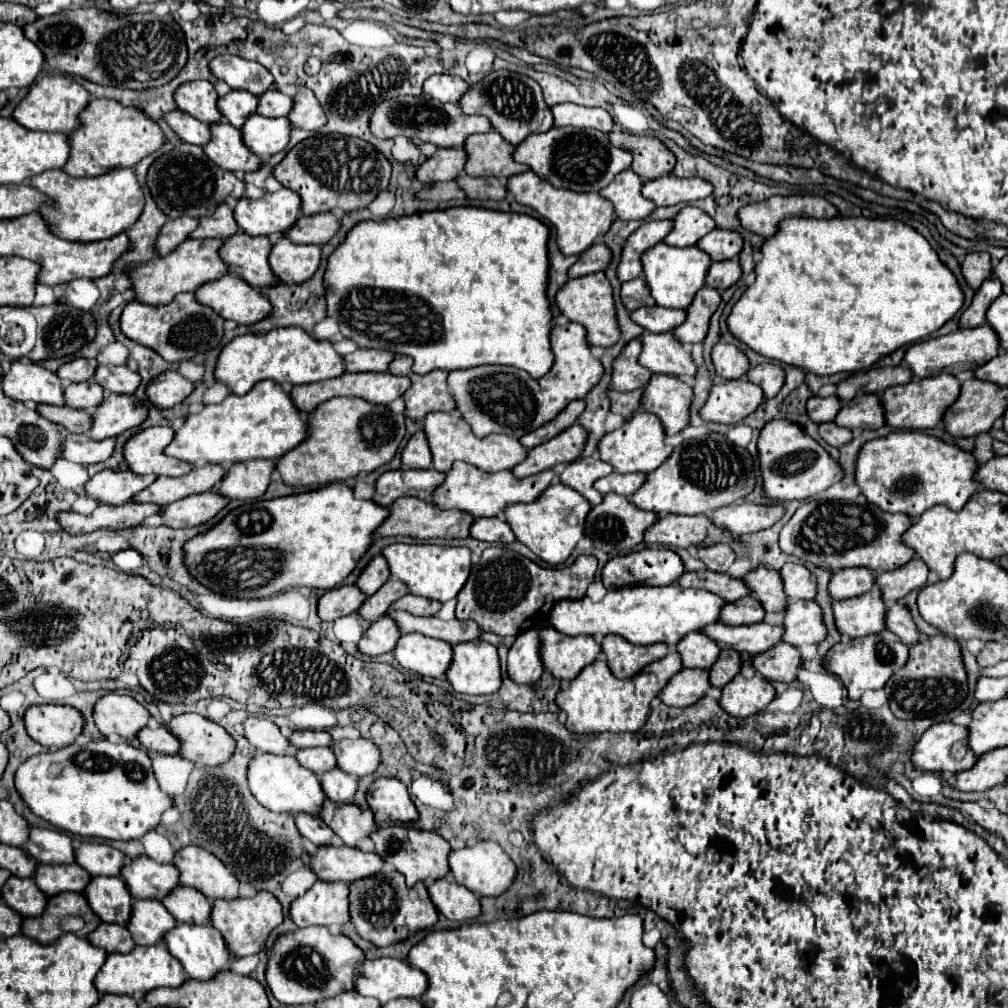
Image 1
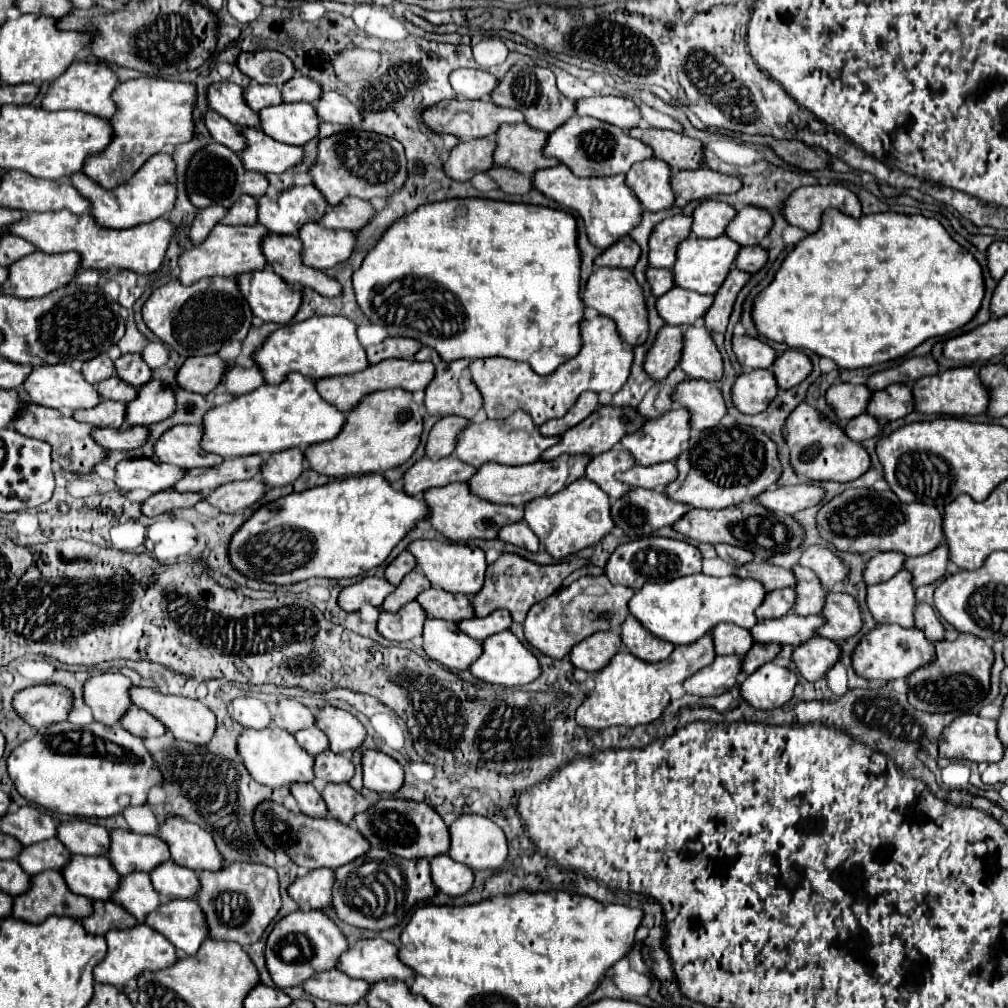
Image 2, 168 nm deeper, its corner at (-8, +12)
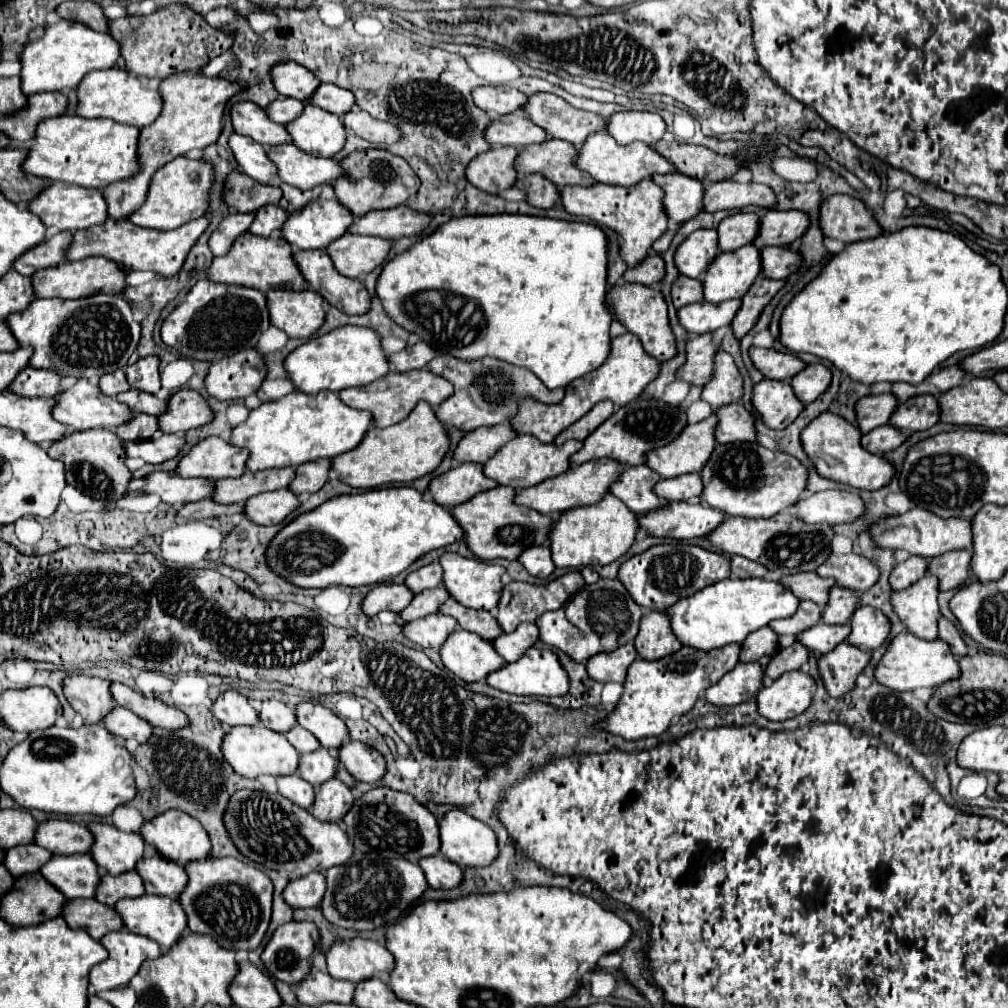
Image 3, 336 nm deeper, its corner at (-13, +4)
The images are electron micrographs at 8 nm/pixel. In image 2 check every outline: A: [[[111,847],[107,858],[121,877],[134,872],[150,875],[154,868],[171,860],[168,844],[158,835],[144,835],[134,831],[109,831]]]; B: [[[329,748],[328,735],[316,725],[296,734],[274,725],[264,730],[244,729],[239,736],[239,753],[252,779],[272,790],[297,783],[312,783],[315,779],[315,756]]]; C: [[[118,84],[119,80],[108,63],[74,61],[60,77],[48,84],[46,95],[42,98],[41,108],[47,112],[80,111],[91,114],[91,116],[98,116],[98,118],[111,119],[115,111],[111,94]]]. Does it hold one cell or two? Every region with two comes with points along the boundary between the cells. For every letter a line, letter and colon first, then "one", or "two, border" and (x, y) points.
A: one
B: two, border (293, 734), (295, 739), (314, 756)
C: one

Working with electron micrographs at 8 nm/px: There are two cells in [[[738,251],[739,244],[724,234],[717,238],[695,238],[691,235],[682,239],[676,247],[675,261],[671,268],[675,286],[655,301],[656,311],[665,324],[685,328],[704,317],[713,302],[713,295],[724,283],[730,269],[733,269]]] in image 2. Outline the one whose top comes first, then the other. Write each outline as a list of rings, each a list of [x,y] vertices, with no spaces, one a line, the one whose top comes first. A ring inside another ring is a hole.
[[[724,234],[717,238],[695,238],[691,235],[682,239],[676,247],[675,261],[671,268],[673,284],[698,294],[714,295],[724,283],[730,269],[733,269],[738,251],[740,251],[739,244]]]
[[[675,285],[656,299],[655,308],[665,324],[685,328],[704,317],[712,302],[713,295],[698,294]]]

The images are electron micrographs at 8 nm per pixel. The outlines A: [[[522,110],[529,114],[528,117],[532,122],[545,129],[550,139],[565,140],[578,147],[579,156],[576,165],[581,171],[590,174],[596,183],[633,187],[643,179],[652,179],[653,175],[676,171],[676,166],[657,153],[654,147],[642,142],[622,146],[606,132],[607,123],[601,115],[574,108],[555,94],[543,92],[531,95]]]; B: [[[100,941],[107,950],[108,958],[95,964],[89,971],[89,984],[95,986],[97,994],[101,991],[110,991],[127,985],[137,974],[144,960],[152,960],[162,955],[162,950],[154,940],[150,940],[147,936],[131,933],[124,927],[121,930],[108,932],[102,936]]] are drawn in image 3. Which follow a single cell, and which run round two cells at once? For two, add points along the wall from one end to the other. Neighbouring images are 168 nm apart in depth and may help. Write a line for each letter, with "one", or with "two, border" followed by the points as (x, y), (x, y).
A: two, border (605, 131), (593, 133), (578, 147)
B: one

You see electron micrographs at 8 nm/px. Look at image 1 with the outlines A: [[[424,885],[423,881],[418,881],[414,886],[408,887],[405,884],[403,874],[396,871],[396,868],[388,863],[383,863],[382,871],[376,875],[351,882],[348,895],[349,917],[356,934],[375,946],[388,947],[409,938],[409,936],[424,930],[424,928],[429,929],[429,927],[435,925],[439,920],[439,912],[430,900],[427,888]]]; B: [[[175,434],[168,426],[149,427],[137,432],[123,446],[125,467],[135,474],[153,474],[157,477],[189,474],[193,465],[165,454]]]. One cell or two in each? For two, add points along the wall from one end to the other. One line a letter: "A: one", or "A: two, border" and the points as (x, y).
A: one
B: one

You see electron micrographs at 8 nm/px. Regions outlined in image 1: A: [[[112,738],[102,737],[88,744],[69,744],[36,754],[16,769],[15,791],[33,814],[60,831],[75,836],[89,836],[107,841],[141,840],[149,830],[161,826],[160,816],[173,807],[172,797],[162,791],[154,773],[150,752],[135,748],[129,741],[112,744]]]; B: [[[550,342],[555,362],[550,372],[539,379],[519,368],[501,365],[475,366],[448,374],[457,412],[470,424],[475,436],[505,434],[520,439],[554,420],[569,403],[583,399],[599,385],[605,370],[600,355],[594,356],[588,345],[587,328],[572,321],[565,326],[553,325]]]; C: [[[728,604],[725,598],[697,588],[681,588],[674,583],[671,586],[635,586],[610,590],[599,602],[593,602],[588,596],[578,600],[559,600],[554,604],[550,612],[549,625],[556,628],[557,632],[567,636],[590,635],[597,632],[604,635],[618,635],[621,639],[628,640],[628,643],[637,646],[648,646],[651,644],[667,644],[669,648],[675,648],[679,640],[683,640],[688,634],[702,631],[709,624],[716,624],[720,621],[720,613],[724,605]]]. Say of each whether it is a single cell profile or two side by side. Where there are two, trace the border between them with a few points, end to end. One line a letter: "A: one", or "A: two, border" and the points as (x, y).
A: one
B: one
C: one

